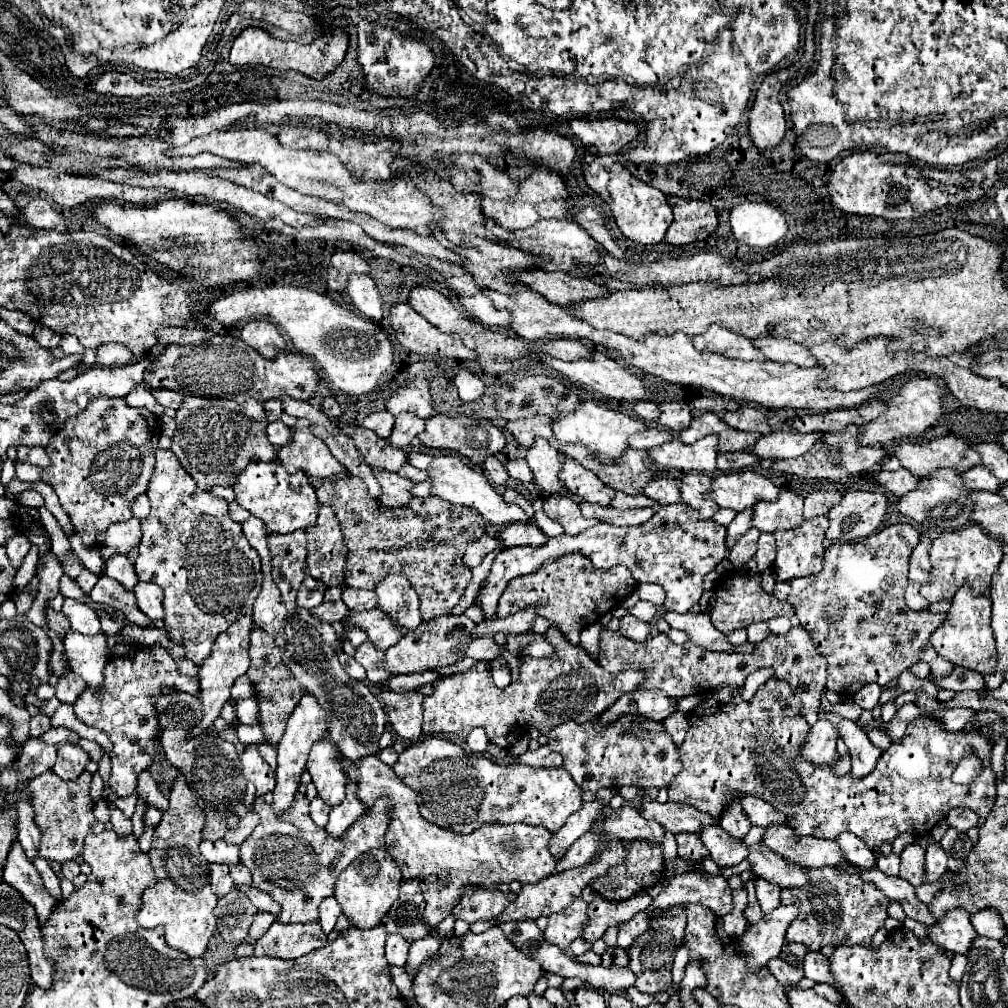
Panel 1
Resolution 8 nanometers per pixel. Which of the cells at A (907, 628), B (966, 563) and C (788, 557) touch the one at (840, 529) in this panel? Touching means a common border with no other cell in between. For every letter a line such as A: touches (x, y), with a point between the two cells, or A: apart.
A: touches (857, 539)
B: apart
C: touches (828, 524)

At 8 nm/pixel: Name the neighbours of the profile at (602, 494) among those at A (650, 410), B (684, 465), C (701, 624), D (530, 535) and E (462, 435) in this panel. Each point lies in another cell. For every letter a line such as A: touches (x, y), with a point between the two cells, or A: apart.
A: apart
B: apart
C: apart
D: apart
E: apart

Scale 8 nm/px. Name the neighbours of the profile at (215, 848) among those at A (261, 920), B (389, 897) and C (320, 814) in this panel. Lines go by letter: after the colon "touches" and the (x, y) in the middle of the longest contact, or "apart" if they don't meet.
A: apart
B: apart
C: apart

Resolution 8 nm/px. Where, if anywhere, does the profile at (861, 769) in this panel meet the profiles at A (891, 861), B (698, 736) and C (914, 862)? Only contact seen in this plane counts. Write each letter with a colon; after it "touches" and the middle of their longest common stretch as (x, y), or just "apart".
A: apart
B: touches (870, 772)
C: apart

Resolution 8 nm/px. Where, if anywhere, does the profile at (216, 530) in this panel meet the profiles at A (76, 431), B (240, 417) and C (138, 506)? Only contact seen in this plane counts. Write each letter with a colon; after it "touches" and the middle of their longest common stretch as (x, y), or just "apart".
A: touches (153, 469)
B: touches (186, 471)
C: touches (149, 506)

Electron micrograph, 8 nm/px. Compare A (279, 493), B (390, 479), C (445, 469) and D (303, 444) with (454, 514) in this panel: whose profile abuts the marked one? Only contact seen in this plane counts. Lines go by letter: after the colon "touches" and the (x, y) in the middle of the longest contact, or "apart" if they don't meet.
A: touches (317, 497)
B: touches (394, 508)
C: touches (461, 505)
D: touches (335, 475)

